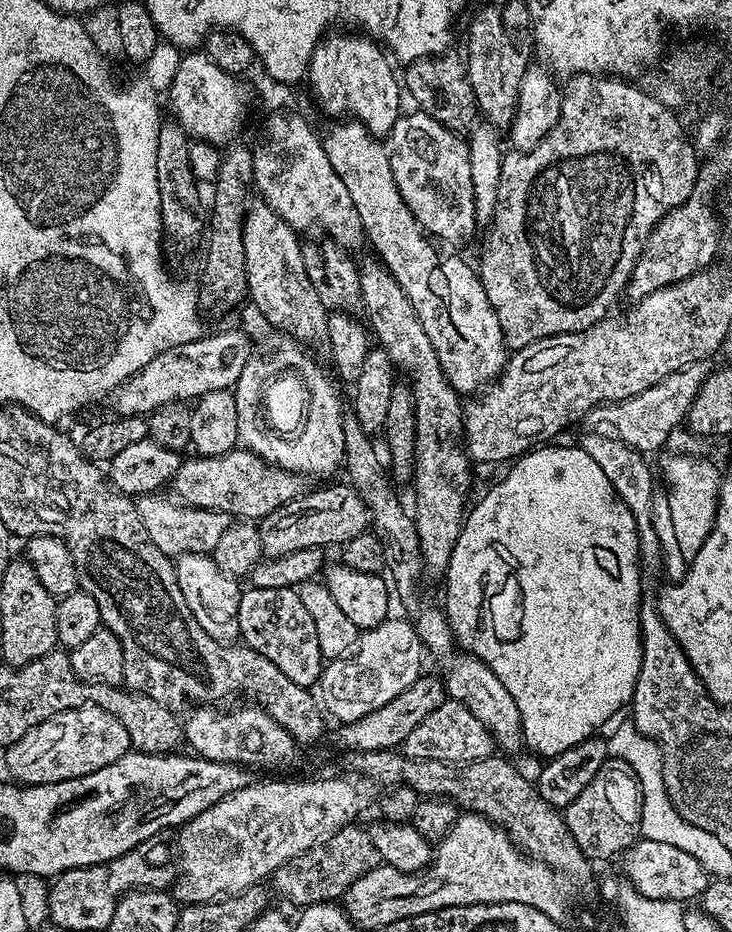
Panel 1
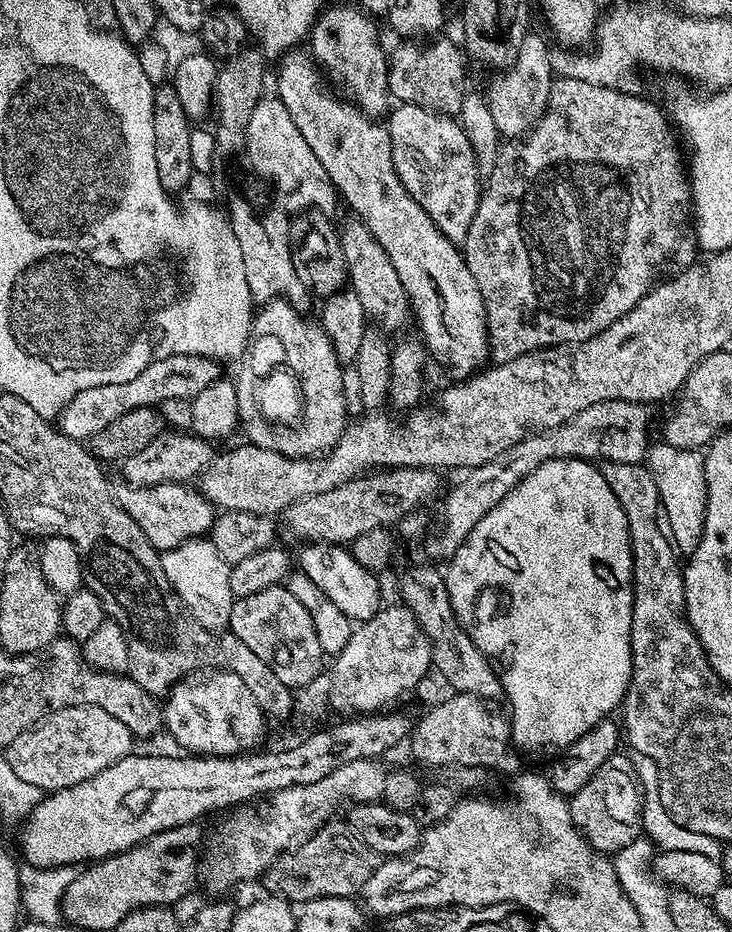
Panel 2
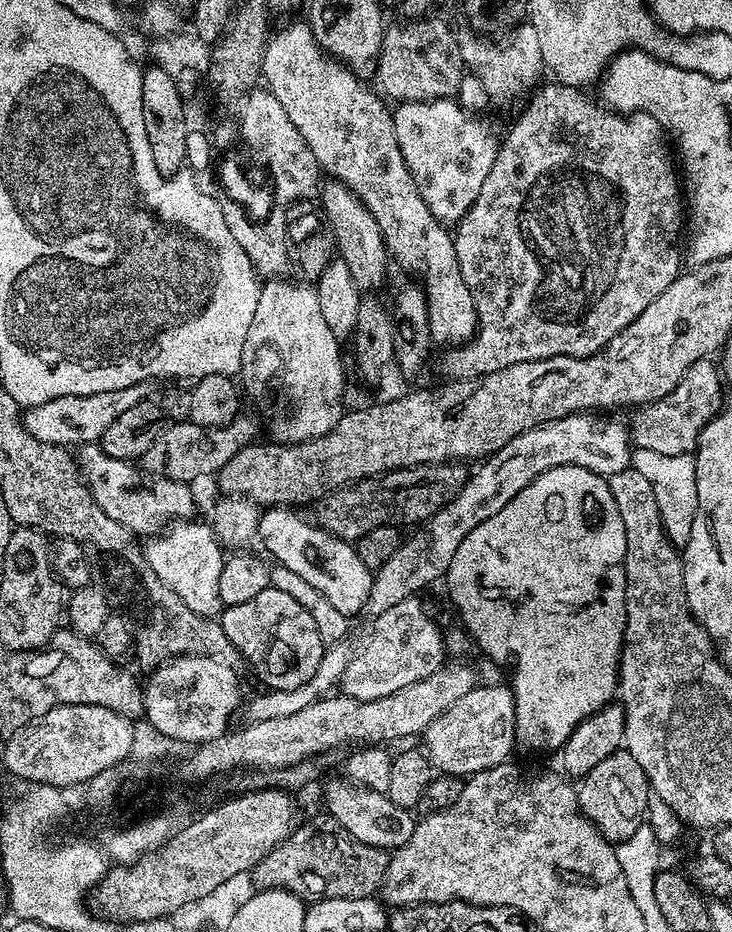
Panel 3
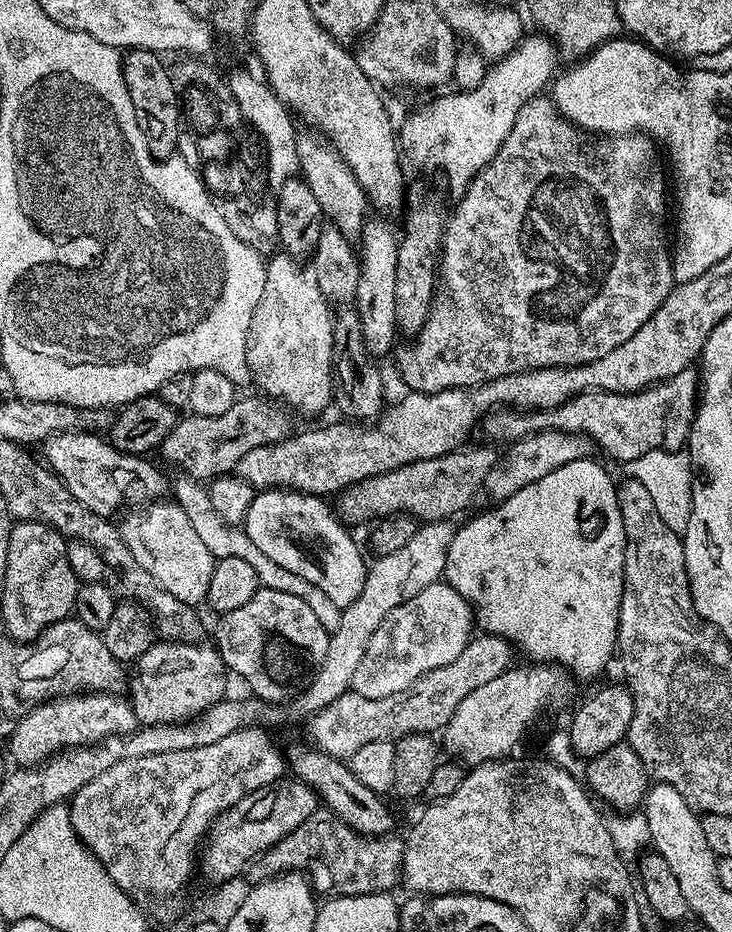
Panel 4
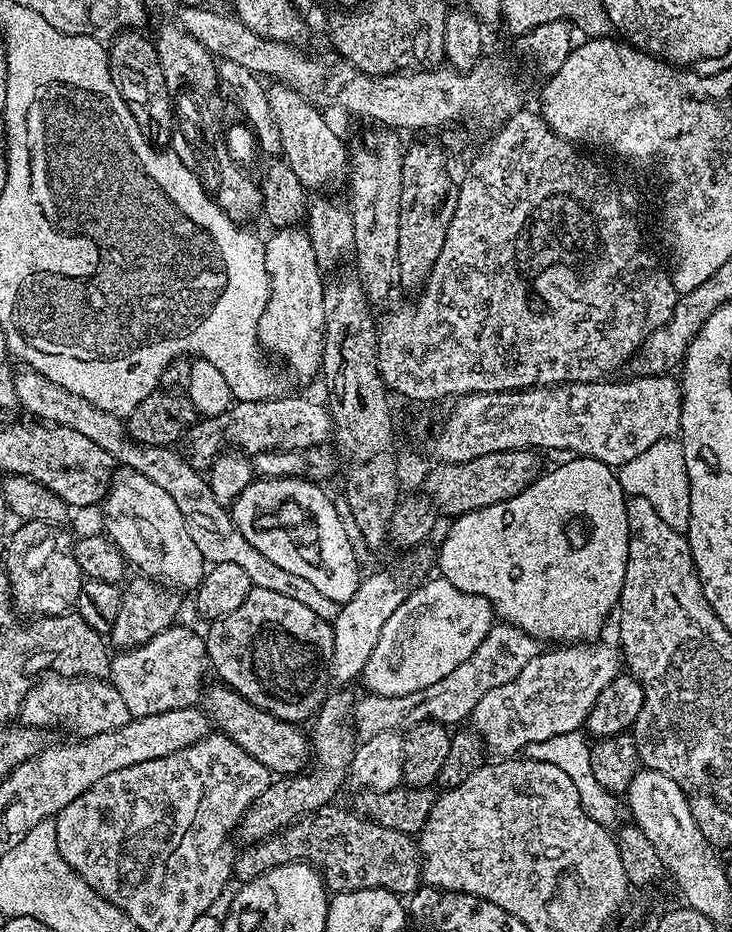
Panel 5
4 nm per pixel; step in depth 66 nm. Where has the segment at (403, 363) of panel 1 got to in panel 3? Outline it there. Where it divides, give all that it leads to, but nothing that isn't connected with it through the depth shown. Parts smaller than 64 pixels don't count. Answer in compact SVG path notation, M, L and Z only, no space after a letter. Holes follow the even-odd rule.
M339 182L326 184L323 185L318 200L322 205L324 219L332 230L335 251L341 259L344 259L346 266L350 266L350 274L354 274L354 282L361 290L380 290L376 288L382 287L384 279L388 276L390 257L388 249L384 246L382 230L378 230L378 222L374 214L366 210L366 206L348 189L346 184Z

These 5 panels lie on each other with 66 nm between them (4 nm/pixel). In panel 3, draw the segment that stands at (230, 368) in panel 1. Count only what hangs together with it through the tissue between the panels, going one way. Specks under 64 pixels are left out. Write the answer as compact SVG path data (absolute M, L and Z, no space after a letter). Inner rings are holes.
M135 384L122 390L110 390L102 394L90 394L89 396L75 396L66 394L62 398L54 398L50 402L33 404L23 413L24 429L42 442L50 442L61 446L83 446L97 443L100 435L119 418L130 406L138 406L138 402L146 399L144 384Z

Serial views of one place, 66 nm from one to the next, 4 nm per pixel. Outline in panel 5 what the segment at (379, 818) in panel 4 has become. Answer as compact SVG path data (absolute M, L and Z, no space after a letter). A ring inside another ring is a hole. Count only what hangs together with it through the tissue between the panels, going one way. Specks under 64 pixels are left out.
M216 682L212 689L206 692L206 711L215 727L225 736L229 736L234 743L242 746L251 757L258 758L268 768L268 771L276 776L294 776L305 771L312 762L311 743L307 735L301 731L297 724L292 724L288 720L282 720L258 706L254 706L245 696L239 696L237 692L223 683Z

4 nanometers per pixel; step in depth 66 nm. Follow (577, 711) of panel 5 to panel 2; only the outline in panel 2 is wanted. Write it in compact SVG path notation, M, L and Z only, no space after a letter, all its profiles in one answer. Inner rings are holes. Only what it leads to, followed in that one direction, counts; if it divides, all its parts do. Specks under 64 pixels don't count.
M452 694L449 700L436 704L424 717L415 721L410 733L410 745L412 752L424 764L433 764L441 770L457 768L458 766L474 766L475 768L487 769L488 764L496 764L500 755L510 748L510 724L496 712L491 712L489 705L478 696L471 694Z

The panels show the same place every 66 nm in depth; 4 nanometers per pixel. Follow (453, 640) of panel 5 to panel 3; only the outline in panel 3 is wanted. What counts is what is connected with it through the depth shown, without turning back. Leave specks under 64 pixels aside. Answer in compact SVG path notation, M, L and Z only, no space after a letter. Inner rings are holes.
M413 598L398 602L398 606L390 606L381 616L375 617L371 622L372 633L368 641L352 653L352 659L348 661L344 677L340 679L339 687L343 695L359 700L373 700L374 698L386 698L386 694L394 694L394 690L402 690L402 686L410 686L422 678L437 672L446 660L446 636L438 625L432 621L432 616L419 604L419 599Z

